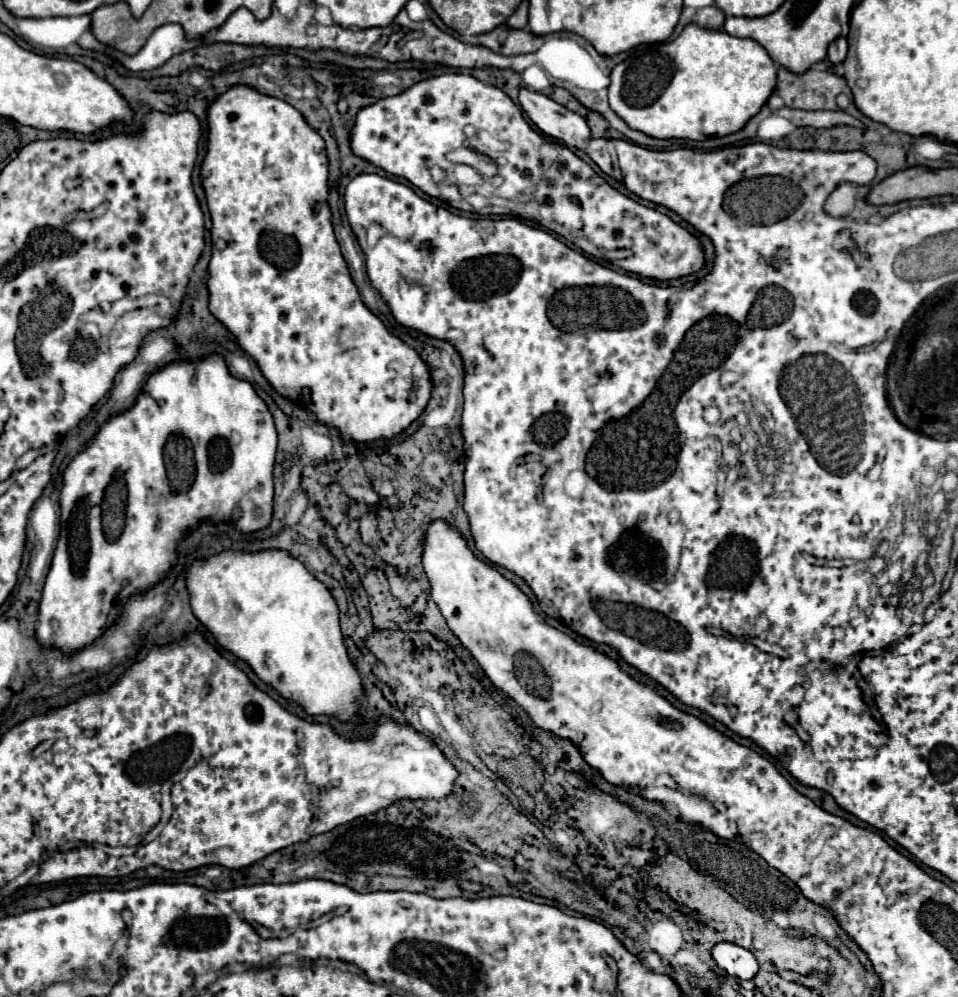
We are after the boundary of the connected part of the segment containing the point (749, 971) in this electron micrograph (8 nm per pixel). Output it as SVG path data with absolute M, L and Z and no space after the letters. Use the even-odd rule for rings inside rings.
M716 943L712 947L712 959L720 969L738 979L752 979L758 973L756 957L748 949L734 943Z

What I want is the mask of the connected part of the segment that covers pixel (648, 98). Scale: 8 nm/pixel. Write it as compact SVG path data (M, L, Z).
M686 25L684 31L682 31L674 41L670 41L670 43L652 43L652 45L640 45L640 47L636 47L636 49L632 49L632 51L628 53L628 57L626 57L622 63L618 63L618 65L612 69L612 73L610 73L612 83L610 83L610 87L608 87L608 99L610 99L610 107L612 107L630 127L634 127L636 131L642 131L642 133L646 133L646 135L650 135L650 137L654 137L654 139L672 139L672 137L676 137L676 139L704 141L704 139L708 139L708 137L724 137L724 135L736 133L736 131L740 131L756 113L760 113L760 109L766 105L768 97L772 95L772 91L774 91L774 87L776 87L776 71L778 71L776 63L768 57L766 49L764 49L760 43L756 43L756 41L752 41L752 39L732 37L732 35L724 33L724 31L710 31L710 29L700 29L698 25Z

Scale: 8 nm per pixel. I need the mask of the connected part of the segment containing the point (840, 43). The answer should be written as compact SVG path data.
M838 37L836 41L832 41L830 43L830 47L828 47L828 61L830 63L842 63L844 59L846 59L846 51L848 51L848 43L846 43L846 39L844 37Z

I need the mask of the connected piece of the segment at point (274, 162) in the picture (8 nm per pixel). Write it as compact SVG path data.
M236 85L228 89L224 95L220 95L208 109L208 155L202 163L202 187L206 193L208 209L212 215L212 241L226 241L224 249L212 251L212 259L208 265L208 289L210 289L210 313L236 337L242 351L246 351L256 365L260 367L266 381L272 385L272 389L290 399L296 401L296 391L302 387L310 389L312 405L308 405L308 411L316 415L316 419L324 425L332 425L340 431L342 441L346 443L370 443L378 439L392 439L404 429L408 429L426 409L430 397L432 397L432 379L430 379L430 367L428 363L418 355L418 351L410 345L406 345L402 339L394 337L386 325L362 303L360 293L350 277L348 265L340 253L340 245L334 237L332 229L332 213L328 207L328 157L322 137L306 123L302 113L288 105L282 99L268 97L258 93L256 89Z

